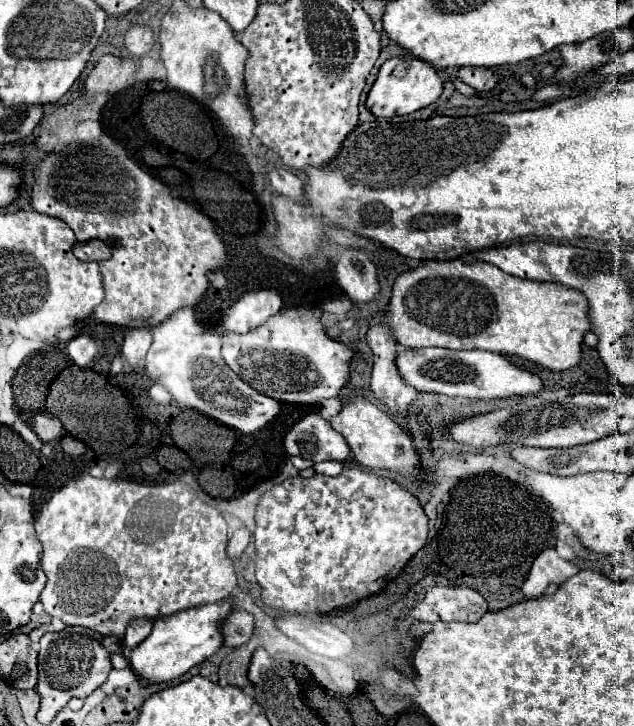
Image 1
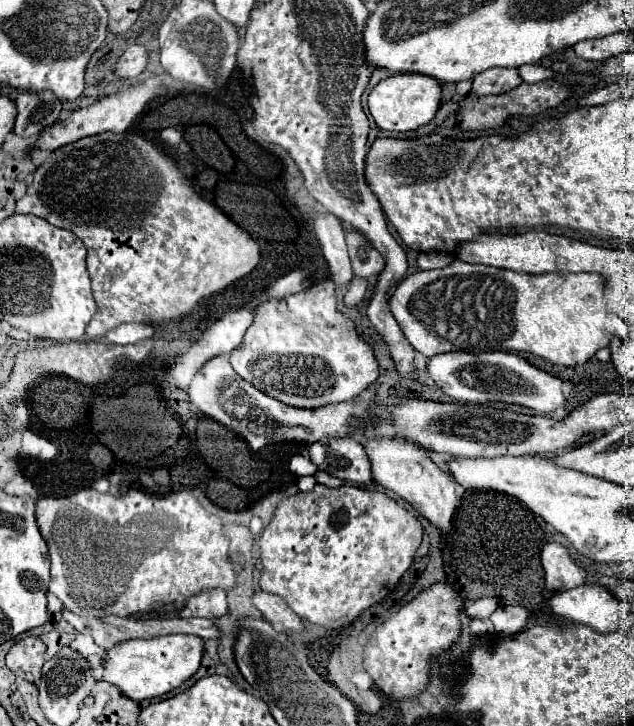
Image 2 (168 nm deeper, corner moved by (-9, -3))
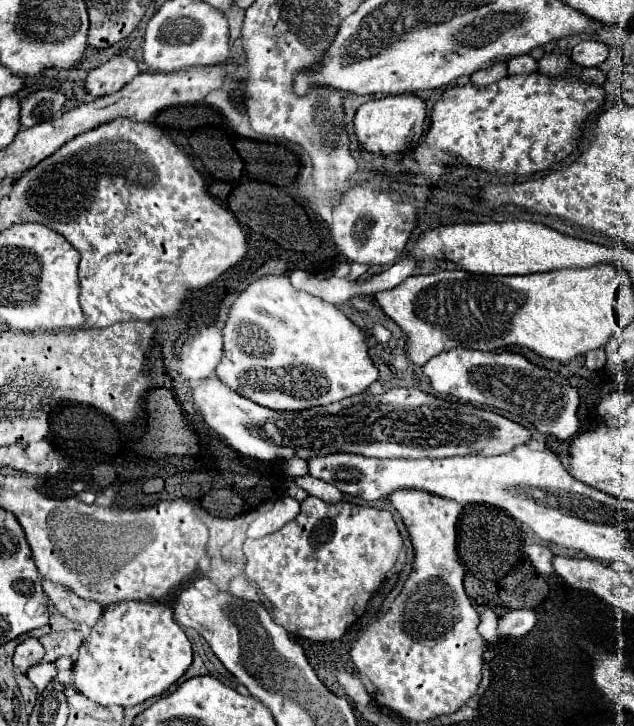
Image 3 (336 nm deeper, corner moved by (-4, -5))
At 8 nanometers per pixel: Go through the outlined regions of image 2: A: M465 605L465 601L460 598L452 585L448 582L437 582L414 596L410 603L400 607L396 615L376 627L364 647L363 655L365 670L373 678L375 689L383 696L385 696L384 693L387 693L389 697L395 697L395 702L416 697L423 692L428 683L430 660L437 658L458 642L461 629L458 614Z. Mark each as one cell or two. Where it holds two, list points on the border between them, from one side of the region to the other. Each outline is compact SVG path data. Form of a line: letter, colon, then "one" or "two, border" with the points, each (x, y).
A: one

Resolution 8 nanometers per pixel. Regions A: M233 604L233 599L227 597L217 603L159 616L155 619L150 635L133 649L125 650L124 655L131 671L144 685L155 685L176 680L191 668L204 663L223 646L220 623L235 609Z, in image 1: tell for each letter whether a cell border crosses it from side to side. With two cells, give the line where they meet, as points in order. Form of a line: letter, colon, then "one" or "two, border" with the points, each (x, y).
A: one

